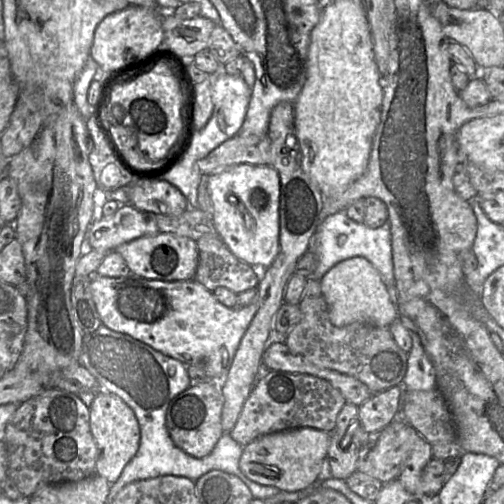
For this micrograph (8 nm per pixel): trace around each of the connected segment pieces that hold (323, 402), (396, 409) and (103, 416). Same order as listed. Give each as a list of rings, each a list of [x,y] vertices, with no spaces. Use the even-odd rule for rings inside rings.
[[[262,371],[230,432],[243,447],[255,439],[289,429],[311,427],[331,433],[346,400],[328,381],[309,374]]]
[[[402,387],[376,393],[358,406],[359,424],[367,433],[380,431],[401,415]]]
[[[96,393],[90,406],[90,429],[97,445],[95,473],[113,484],[139,449],[140,426],[133,410],[117,395]]]

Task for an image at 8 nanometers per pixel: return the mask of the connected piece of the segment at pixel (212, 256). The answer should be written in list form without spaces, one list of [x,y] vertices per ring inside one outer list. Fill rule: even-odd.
[[[203,235],[197,241],[198,265],[193,280],[209,291],[225,287],[236,294],[257,287],[261,273],[236,258],[218,235]]]

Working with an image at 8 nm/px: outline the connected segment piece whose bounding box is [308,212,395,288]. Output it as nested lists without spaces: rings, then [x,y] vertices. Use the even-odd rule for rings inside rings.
[[[338,212],[320,222],[310,239],[308,251],[312,252],[317,259],[317,267],[308,278],[320,281],[327,271],[337,263],[359,256],[371,262],[380,273],[387,288],[395,285],[391,228],[388,221],[379,228],[370,228],[363,223],[351,220],[346,212]]]

